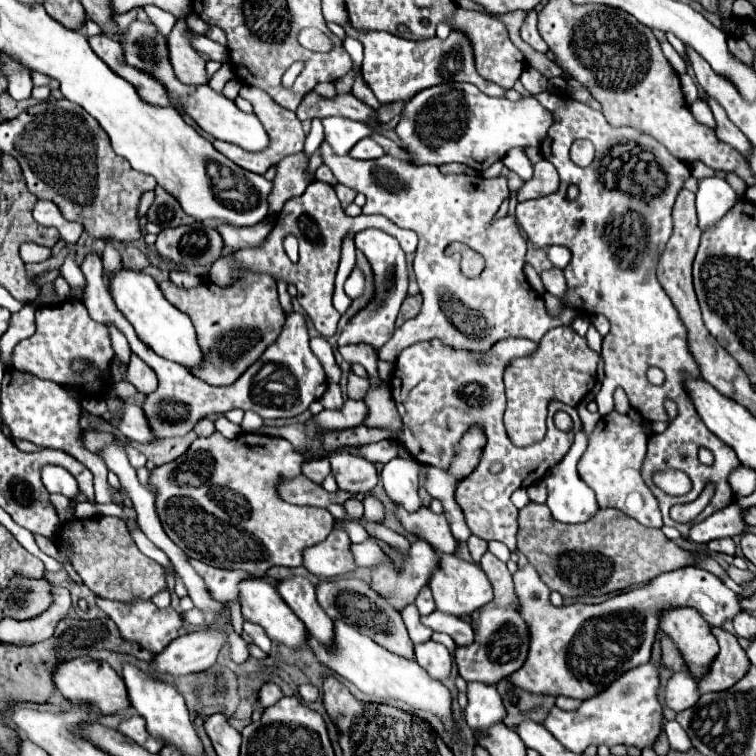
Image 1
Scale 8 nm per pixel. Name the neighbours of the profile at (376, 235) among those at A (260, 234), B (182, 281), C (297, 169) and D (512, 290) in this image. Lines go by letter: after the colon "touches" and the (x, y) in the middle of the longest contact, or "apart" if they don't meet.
A: apart
B: apart
C: apart
D: touches (388, 340)

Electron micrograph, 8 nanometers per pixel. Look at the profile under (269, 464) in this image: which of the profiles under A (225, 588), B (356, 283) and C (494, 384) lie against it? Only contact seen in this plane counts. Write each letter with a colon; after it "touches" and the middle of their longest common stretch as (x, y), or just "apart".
A: touches (219, 567)
B: apart
C: touches (335, 431)

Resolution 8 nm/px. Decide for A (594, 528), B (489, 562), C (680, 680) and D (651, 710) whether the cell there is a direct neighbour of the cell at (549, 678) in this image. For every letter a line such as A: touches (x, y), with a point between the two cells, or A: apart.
A: touches (658, 574)
B: touches (526, 625)
C: apart
D: touches (614, 680)

